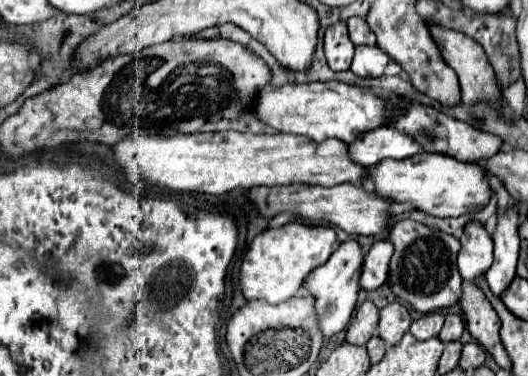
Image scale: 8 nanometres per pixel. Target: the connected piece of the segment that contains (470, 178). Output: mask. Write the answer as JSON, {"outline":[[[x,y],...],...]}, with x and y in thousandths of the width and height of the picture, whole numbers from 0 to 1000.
{"outline":[[[790,407],[767,428],[722,428],[699,449],[699,471],[710,487],[710,513],[748,540],[782,545],[824,577],[873,577],[881,566],[911,561],[938,513],[926,492],[926,460],[907,434],[877,434],[839,407]]]}

